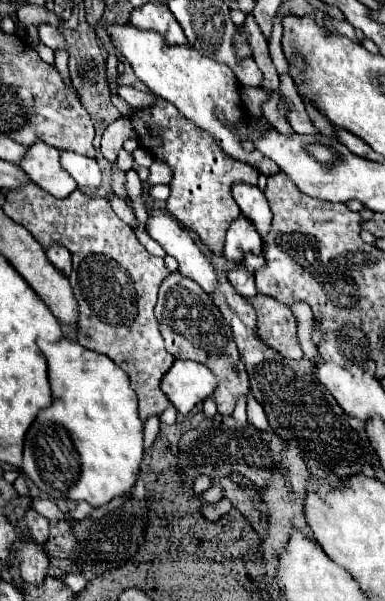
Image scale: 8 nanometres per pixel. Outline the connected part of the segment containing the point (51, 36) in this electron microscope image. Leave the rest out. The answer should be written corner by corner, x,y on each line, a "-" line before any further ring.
41,23
37,29
39,29
41,41
47,47
51,47
51,49
67,49
67,43
65,43
65,39
63,39
63,35
61,35
61,31
57,27
47,25
47,23

